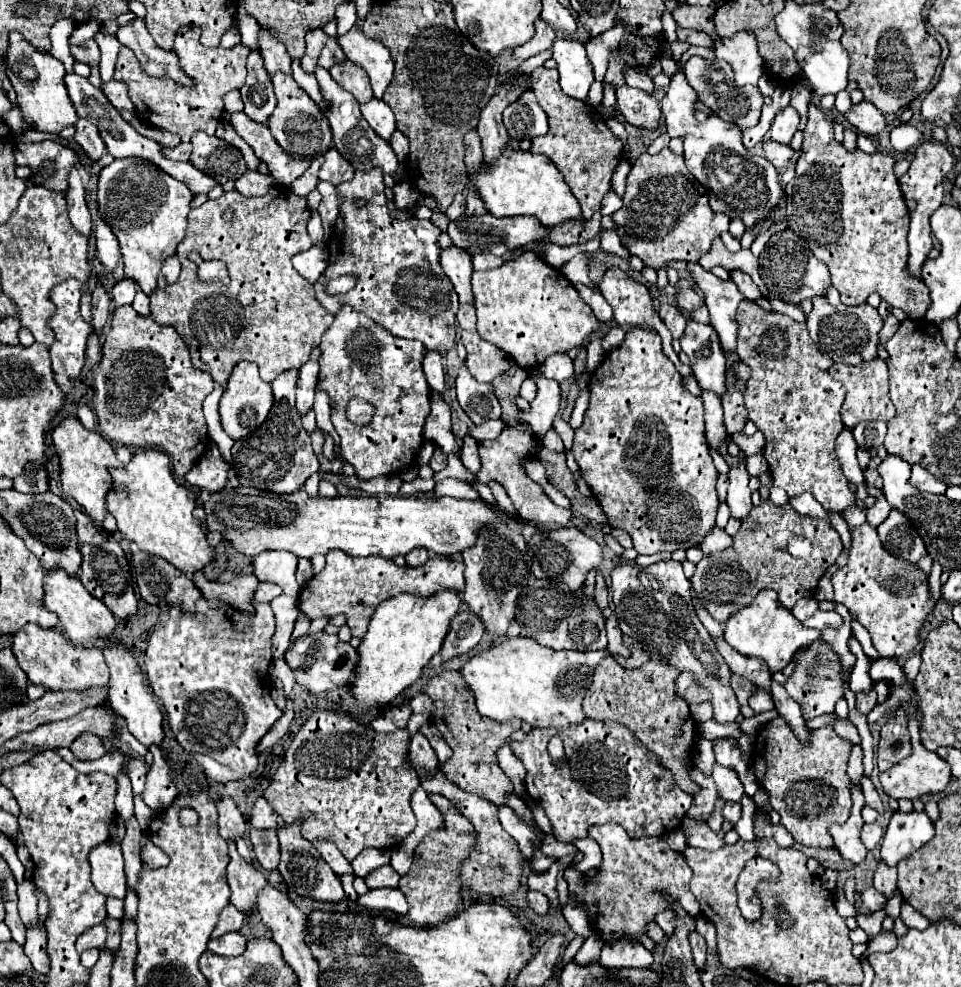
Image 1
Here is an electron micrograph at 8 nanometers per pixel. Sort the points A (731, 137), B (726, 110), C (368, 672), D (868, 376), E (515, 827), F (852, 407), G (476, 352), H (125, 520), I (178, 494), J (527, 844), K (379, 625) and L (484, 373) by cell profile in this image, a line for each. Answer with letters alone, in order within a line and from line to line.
A
B
C K
D F
E J
G L
H I

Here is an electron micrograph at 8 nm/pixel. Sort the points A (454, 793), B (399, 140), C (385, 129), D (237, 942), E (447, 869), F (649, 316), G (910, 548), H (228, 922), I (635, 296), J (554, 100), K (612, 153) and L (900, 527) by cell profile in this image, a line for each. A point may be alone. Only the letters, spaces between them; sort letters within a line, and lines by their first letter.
A
B
C
D
E
F I
G L
H
J K

